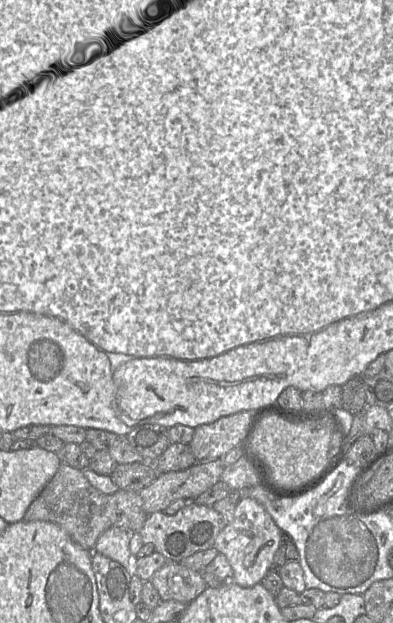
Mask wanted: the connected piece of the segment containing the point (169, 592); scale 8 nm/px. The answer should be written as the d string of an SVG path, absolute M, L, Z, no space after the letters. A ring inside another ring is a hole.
M173 561L158 569L150 581L163 601L189 603L208 587L201 572Z

